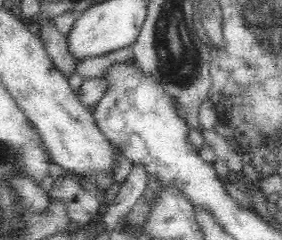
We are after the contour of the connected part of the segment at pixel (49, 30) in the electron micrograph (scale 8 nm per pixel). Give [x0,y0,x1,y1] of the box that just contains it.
[41,20,79,79]

